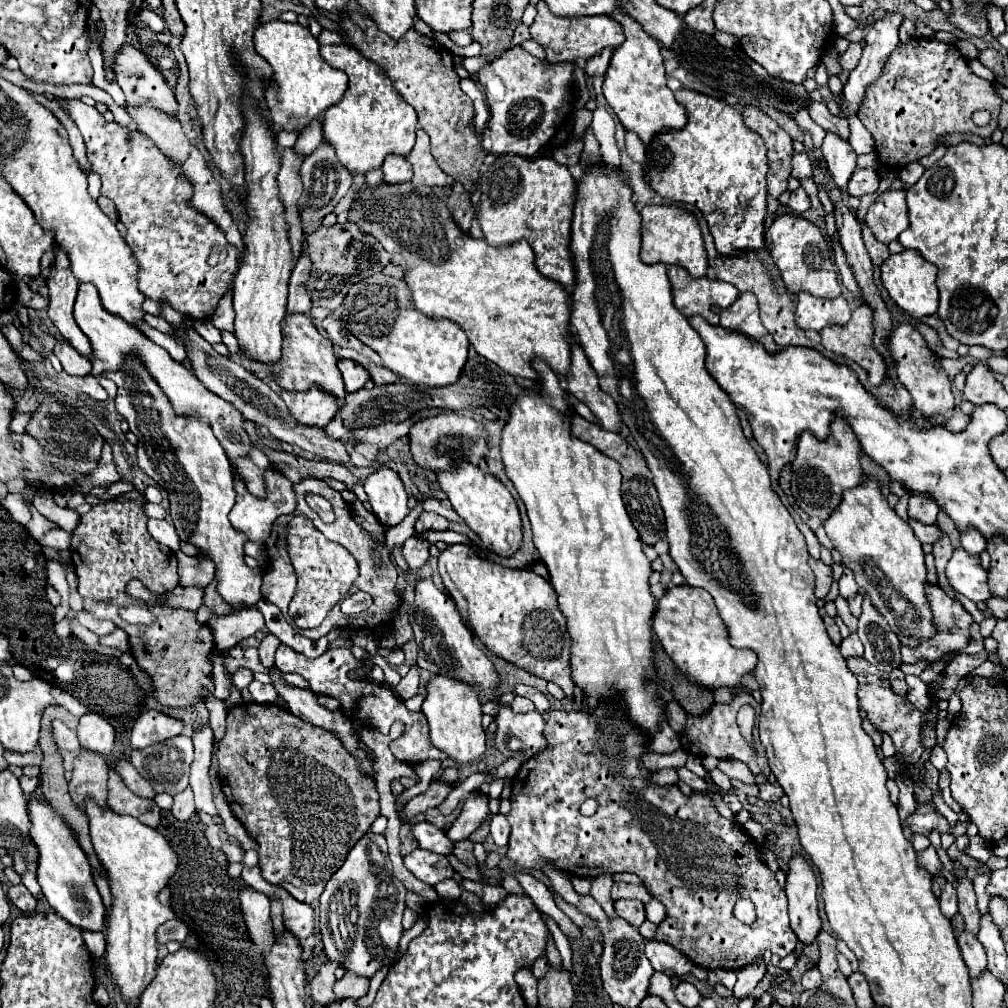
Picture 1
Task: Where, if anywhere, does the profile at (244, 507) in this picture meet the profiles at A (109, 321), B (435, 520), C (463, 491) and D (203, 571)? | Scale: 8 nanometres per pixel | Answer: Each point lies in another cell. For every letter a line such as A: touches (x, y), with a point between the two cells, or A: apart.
A: touches (250, 491)
B: apart
C: apart
D: apart

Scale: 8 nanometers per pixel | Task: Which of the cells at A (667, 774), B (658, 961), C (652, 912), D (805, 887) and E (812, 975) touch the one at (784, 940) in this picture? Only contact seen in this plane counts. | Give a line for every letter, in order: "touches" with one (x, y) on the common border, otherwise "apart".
A: touches (659, 784)
B: touches (676, 948)
C: touches (665, 909)
D: touches (788, 916)
E: apart

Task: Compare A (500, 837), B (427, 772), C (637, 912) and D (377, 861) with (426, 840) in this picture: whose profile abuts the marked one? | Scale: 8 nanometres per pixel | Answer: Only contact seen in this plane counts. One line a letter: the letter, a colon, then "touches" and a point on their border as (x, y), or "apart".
A: apart
B: apart
C: apart
D: apart

